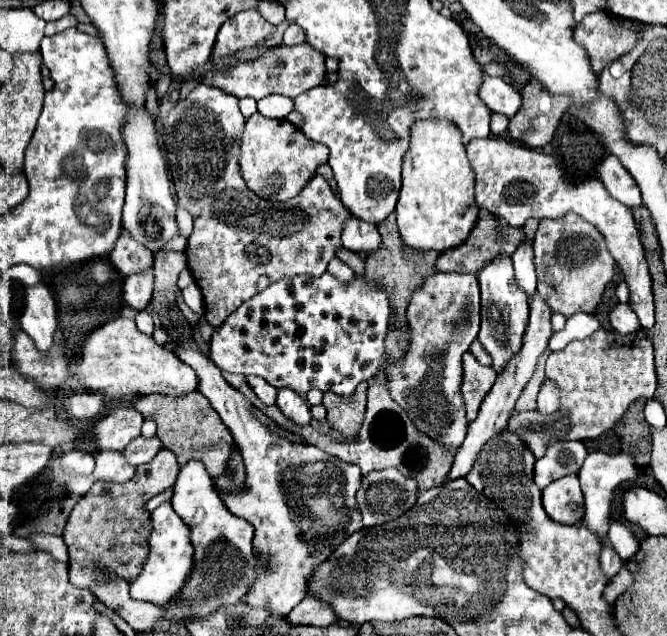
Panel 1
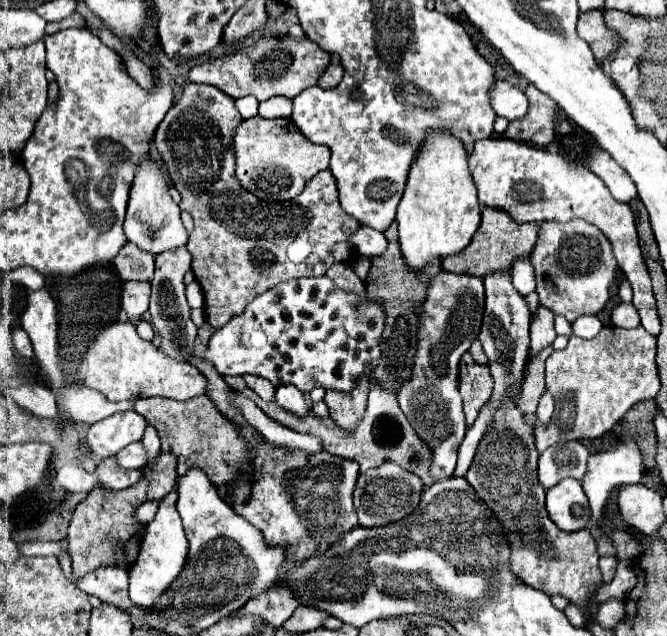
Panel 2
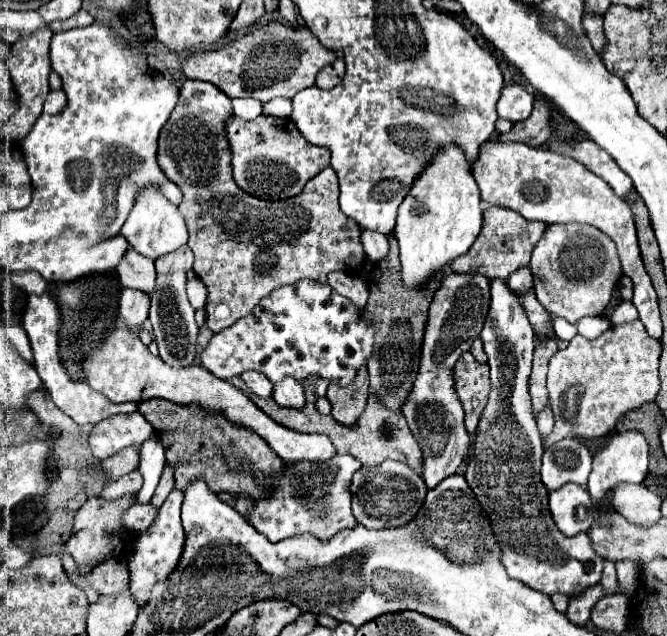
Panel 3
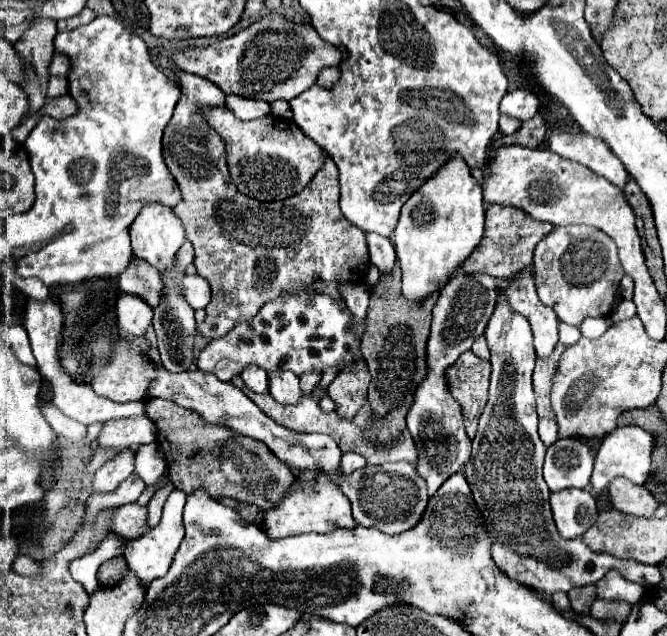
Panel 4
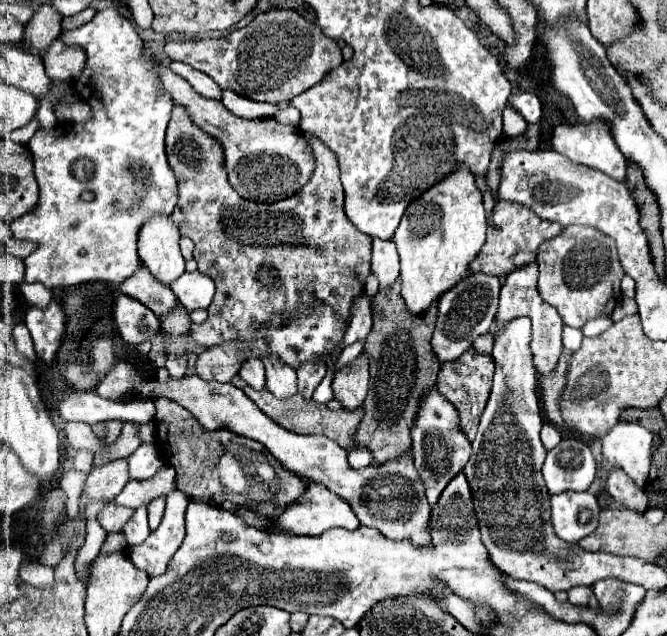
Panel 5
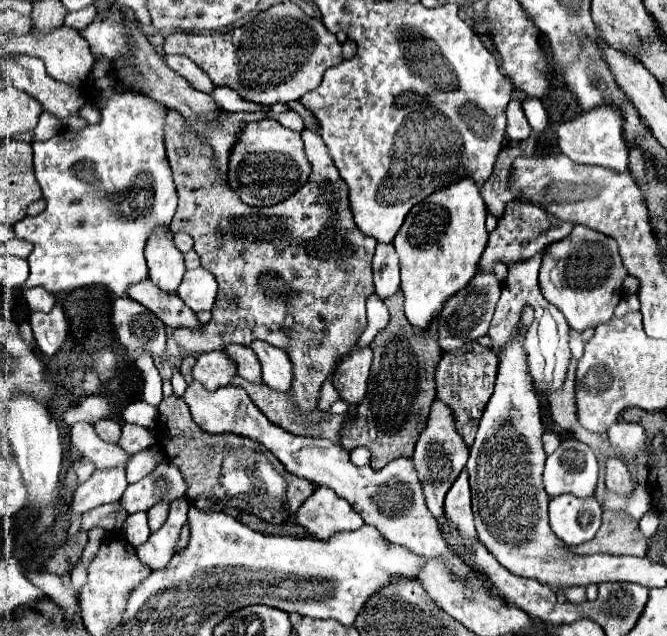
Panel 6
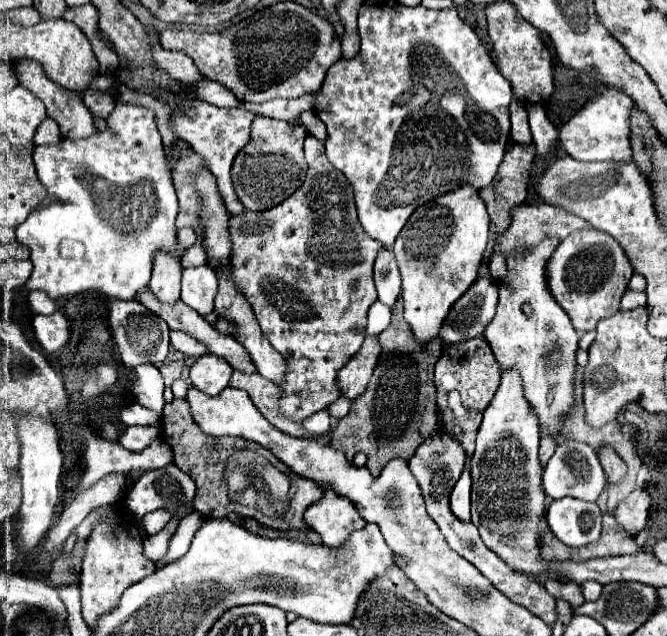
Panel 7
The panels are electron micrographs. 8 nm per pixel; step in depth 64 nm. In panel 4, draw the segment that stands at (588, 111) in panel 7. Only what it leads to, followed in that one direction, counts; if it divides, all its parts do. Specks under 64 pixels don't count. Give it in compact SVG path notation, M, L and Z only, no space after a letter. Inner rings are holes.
M554 130L550 136L550 150L568 160L588 166L618 188L624 188L628 182L628 172L620 164L618 156L596 136L588 136L586 132Z

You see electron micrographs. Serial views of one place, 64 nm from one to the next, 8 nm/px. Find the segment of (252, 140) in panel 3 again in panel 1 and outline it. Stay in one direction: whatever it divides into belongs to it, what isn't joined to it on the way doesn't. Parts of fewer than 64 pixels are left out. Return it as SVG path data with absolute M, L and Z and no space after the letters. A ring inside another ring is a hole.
M254 114L246 120L240 140L240 174L246 186L258 194L278 202L290 200L300 194L306 182L316 174L316 168L328 162L328 148L308 140L300 128L288 120L272 120Z

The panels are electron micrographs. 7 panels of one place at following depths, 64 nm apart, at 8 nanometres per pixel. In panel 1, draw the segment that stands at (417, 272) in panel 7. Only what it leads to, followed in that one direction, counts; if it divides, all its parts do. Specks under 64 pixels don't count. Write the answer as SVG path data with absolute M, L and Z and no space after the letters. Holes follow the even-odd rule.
M424 120L412 126L410 150L404 156L402 190L396 218L402 242L416 252L446 252L468 238L476 226L478 206L474 202L474 172L466 158L460 130L446 120Z

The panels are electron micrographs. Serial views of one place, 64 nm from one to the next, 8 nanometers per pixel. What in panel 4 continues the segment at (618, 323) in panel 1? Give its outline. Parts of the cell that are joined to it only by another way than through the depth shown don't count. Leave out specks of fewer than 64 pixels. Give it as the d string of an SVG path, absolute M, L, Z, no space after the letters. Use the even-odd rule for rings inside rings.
M622 300L610 318L612 318L612 322L620 322L624 318L632 318L634 314L636 314L636 304L632 300Z

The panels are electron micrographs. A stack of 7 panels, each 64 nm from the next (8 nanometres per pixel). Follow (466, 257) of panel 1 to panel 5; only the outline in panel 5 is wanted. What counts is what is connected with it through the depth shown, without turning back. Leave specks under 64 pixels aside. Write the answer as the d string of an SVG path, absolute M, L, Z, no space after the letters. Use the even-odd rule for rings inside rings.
M496 202L494 214L492 214L492 224L488 226L488 240L476 260L470 264L470 272L484 272L492 276L506 276L508 272L520 268L522 264L530 264L536 258L538 246L544 240L556 238L564 230L562 224L540 220L536 212L530 208L524 208L522 204L516 202Z

